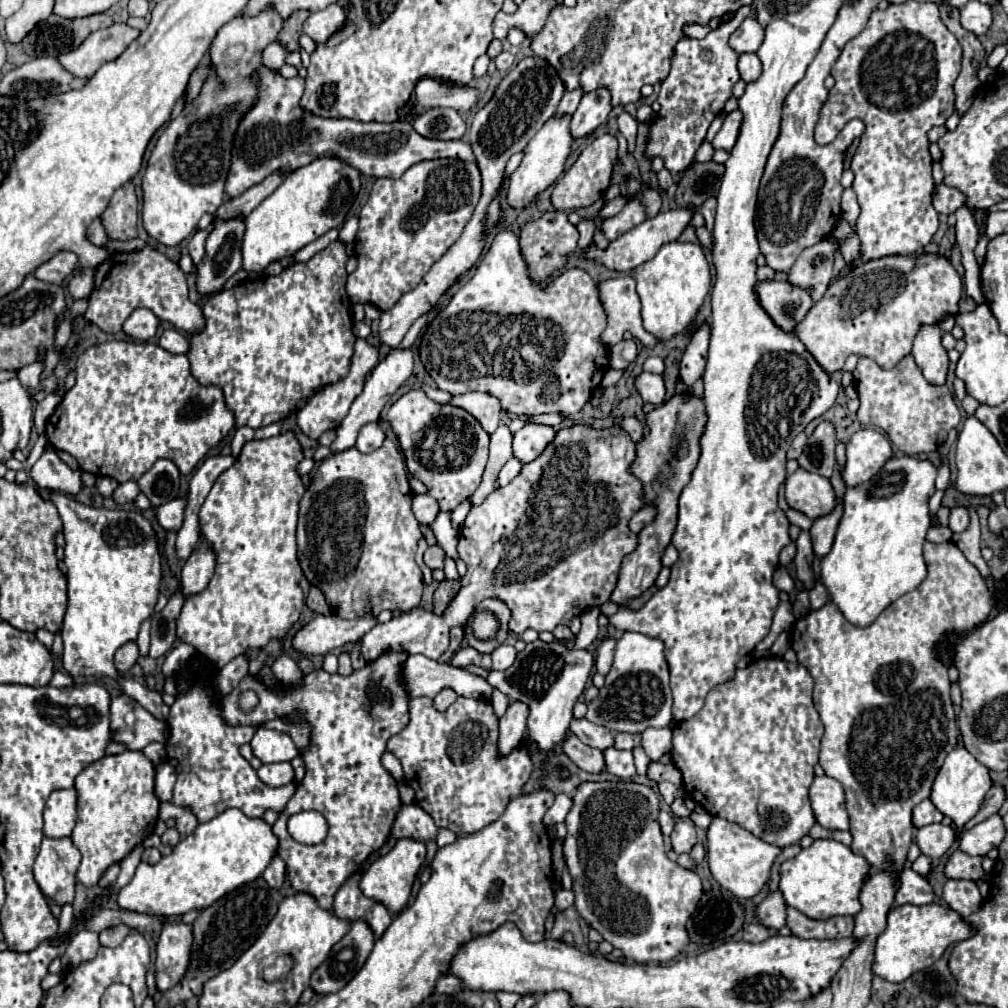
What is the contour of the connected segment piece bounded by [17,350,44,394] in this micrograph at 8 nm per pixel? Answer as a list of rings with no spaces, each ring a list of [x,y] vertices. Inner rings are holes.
[[[40,350],[40,360],[32,362],[30,366],[20,368],[17,372],[18,379],[30,394],[39,386],[40,375],[44,372],[44,358],[42,358],[42,354],[44,354],[44,352]]]

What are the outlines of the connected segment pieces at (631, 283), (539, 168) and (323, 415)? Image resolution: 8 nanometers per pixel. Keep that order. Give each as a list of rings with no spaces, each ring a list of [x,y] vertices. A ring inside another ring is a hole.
[[[618,276],[602,280],[598,286],[602,308],[608,316],[608,328],[602,332],[602,344],[614,346],[622,340],[624,328],[632,332],[646,348],[656,344],[656,338],[648,334],[640,318],[640,300],[636,294],[636,280],[632,276]]]
[[[568,116],[550,118],[542,126],[542,130],[538,130],[538,134],[528,142],[524,160],[520,162],[518,170],[510,176],[508,196],[506,196],[506,202],[510,208],[528,208],[538,198],[538,194],[548,190],[556,182],[556,178],[562,174],[564,162],[566,162],[566,156],[568,156],[570,144],[572,144],[572,136],[570,136],[568,126],[570,126]]]
[[[358,338],[348,376],[346,376],[344,380],[336,382],[336,384],[330,384],[330,386],[324,386],[322,390],[318,390],[318,392],[316,392],[308,402],[304,402],[304,406],[298,410],[296,422],[298,422],[300,430],[302,430],[306,436],[310,436],[310,438],[320,438],[320,434],[324,434],[326,430],[338,428],[338,426],[342,424],[342,418],[346,418],[350,404],[352,404],[354,398],[362,392],[364,380],[366,380],[368,372],[376,366],[376,362],[378,362],[378,350],[376,350],[374,346],[370,346],[366,340]]]

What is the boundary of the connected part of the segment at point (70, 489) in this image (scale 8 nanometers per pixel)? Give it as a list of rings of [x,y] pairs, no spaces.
[[[48,448],[38,462],[32,466],[30,476],[38,484],[38,488],[62,490],[68,494],[78,494],[82,490],[82,470],[72,470],[54,448]]]

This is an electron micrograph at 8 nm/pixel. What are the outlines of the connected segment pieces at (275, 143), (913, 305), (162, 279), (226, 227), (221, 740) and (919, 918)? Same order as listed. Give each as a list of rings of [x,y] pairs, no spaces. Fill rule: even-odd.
[[[260,68],[260,98],[256,106],[244,116],[234,138],[232,166],[226,180],[226,196],[236,198],[250,186],[262,182],[276,170],[296,170],[322,156],[336,156],[366,176],[400,178],[410,166],[434,158],[458,158],[476,162],[472,146],[464,140],[442,142],[422,138],[410,122],[356,122],[348,118],[320,118],[300,108],[304,80],[282,78],[278,72]]]
[[[928,254],[922,258],[912,256],[884,256],[880,260],[870,260],[866,264],[856,266],[846,274],[844,278],[832,280],[826,294],[814,302],[814,306],[808,310],[806,318],[794,326],[794,334],[800,338],[800,342],[806,346],[806,350],[814,356],[814,360],[828,372],[836,372],[844,368],[844,362],[850,354],[868,356],[876,360],[882,368],[892,368],[898,364],[902,356],[906,356],[912,350],[912,340],[920,328],[920,324],[936,324],[948,314],[958,312],[958,300],[962,296],[962,278],[952,268],[950,260],[944,256]],[[884,270],[890,270],[896,278],[896,288],[890,290],[890,294],[884,294],[888,280],[884,278]]]
[[[150,244],[134,252],[114,252],[96,268],[94,290],[82,316],[104,332],[116,334],[136,308],[148,308],[158,316],[158,320],[170,322],[172,326],[176,326],[178,330],[186,330],[188,334],[204,326],[202,308],[194,306],[188,298],[184,272],[178,268],[176,262],[166,258]]]
[[[244,216],[228,218],[228,220],[214,218],[214,228],[212,228],[210,236],[206,238],[206,254],[204,254],[202,262],[198,264],[198,272],[196,272],[198,274],[196,288],[202,296],[214,294],[216,290],[220,290],[222,284],[242,268],[242,234],[244,234],[244,230],[246,230]]]
[[[200,674],[192,690],[178,696],[170,708],[168,716],[168,762],[176,768],[178,780],[174,786],[174,804],[190,806],[198,822],[208,822],[228,808],[242,810],[248,818],[262,818],[266,810],[280,814],[286,802],[296,792],[296,784],[286,784],[278,788],[266,786],[256,770],[244,760],[238,748],[250,742],[254,736],[254,726],[232,726],[222,718],[222,706],[208,688],[208,676]]]
[[[940,904],[926,906],[896,906],[888,914],[888,926],[876,940],[874,972],[890,982],[902,982],[912,974],[932,966],[948,946],[974,936],[974,926],[966,922],[956,910]]]

